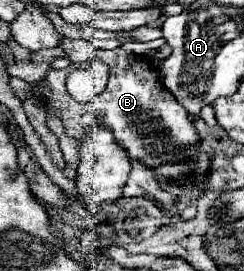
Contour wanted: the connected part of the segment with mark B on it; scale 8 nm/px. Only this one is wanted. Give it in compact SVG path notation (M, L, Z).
M120 46L114 50L96 50L96 58L100 58L110 68L110 80L106 90L94 98L94 102L76 102L66 92L64 80L72 72L72 66L64 70L50 70L44 82L50 88L50 96L46 98L46 114L56 114L64 124L64 134L82 142L90 128L106 126L112 130L120 148L126 150L130 160L142 162L152 170L158 180L168 180L176 186L190 188L200 184L208 176L212 152L204 152L200 148L200 136L194 128L188 112L168 94L164 84L160 82L158 70L154 70L146 56L132 54Z

